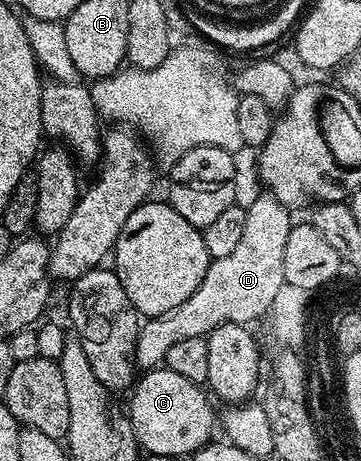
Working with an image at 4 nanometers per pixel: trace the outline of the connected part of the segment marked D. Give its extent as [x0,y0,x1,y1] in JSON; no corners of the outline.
[136,194,292,370]

